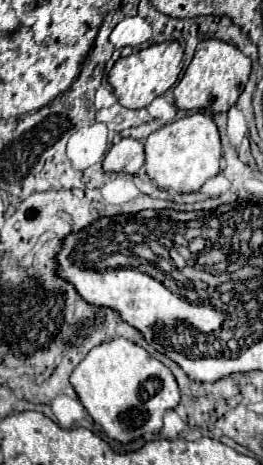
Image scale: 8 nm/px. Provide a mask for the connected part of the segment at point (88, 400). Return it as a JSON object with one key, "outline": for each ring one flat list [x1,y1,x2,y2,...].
{"outline":[[111,339,93,347,73,369,71,385,83,407,103,431,121,443,139,439,145,433,159,433,163,415,179,403,179,389,173,373,141,345,129,339]]}

